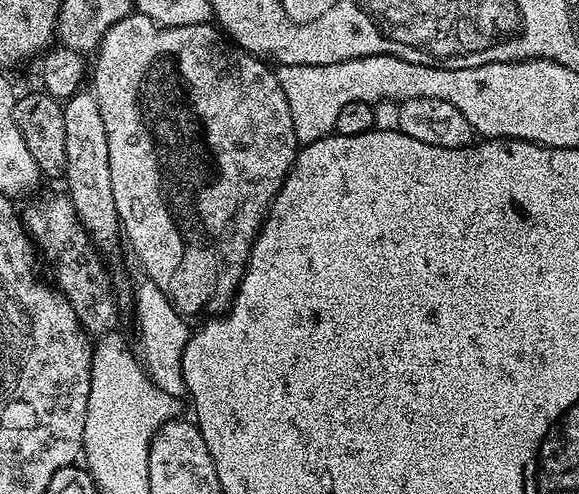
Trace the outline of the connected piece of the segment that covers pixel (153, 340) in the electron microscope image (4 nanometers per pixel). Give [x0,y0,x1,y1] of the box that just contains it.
[133,280,191,397]

